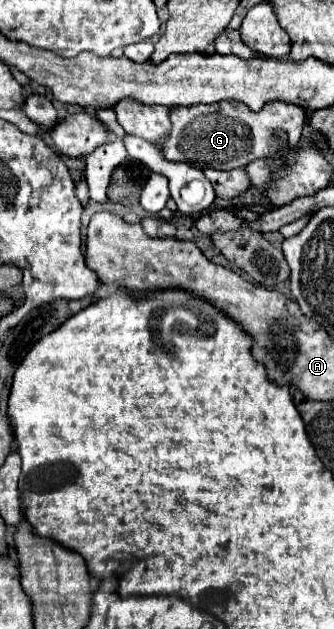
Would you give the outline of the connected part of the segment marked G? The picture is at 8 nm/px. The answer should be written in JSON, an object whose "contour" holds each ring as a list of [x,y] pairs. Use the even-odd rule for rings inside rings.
{"contour":[[[219,101],[211,105],[173,107],[169,109],[169,119],[171,133],[159,145],[159,151],[167,161],[183,161],[189,165],[199,165],[199,169],[239,169],[277,151],[273,129],[283,129],[289,143],[297,145],[303,131],[305,111],[297,105],[281,101],[271,101],[261,111],[251,111],[239,101]]]}

